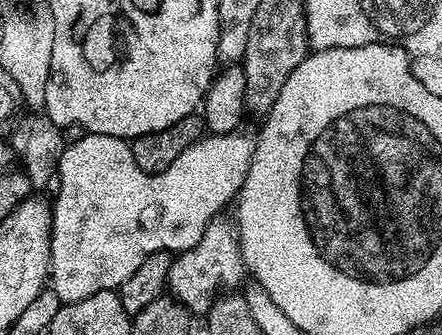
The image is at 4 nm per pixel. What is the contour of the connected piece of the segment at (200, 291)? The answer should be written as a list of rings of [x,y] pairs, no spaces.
[[[220,215],[212,219],[198,243],[178,254],[168,268],[166,288],[170,296],[181,302],[192,315],[206,315],[216,297],[224,291],[238,290],[244,284],[245,266],[239,231],[236,222],[228,217]]]

